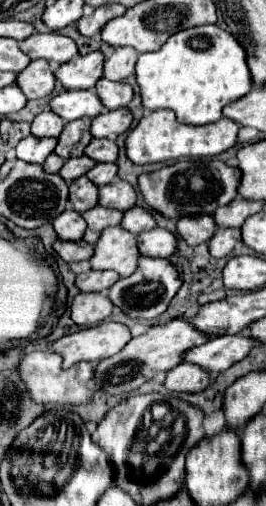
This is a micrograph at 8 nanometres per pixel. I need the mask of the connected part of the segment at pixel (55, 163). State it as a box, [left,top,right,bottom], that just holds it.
[43,153,63,173]

